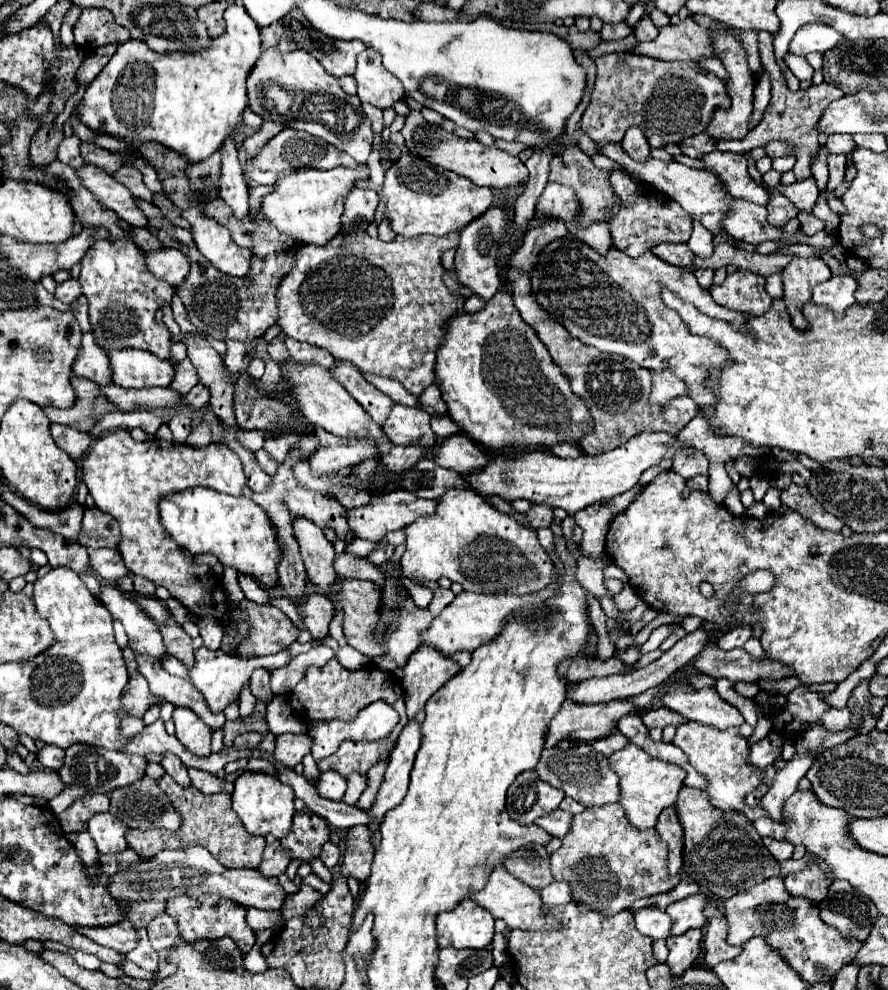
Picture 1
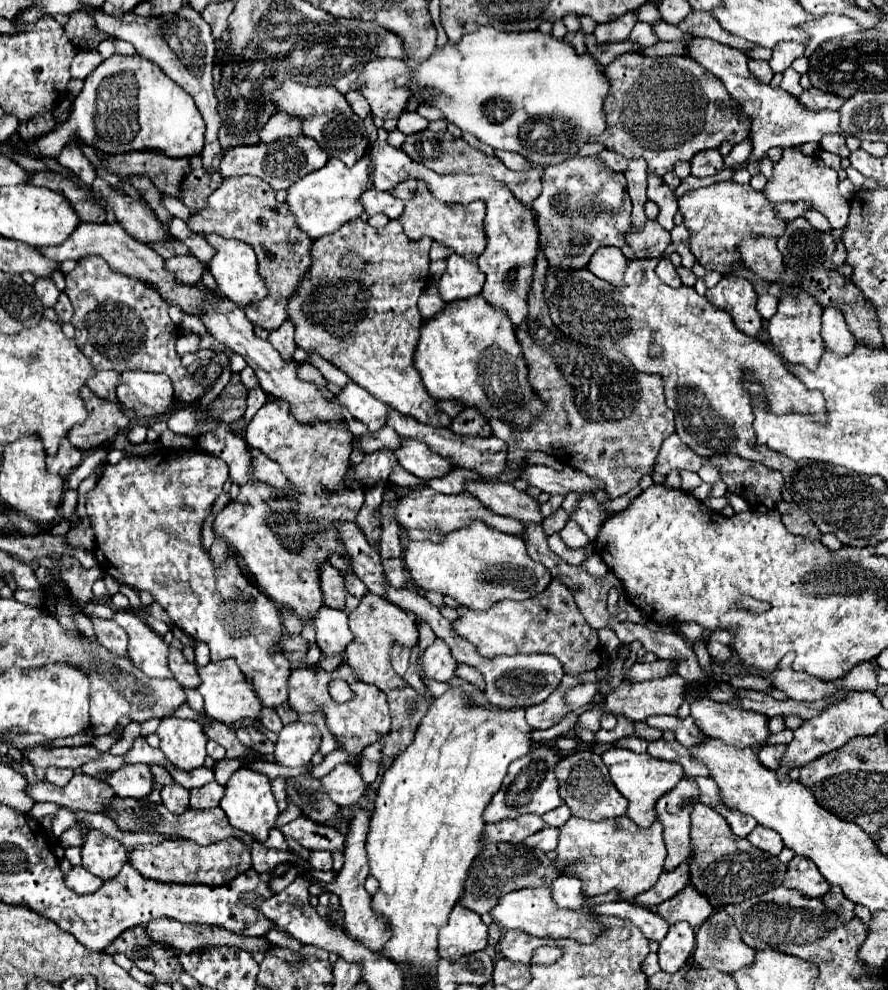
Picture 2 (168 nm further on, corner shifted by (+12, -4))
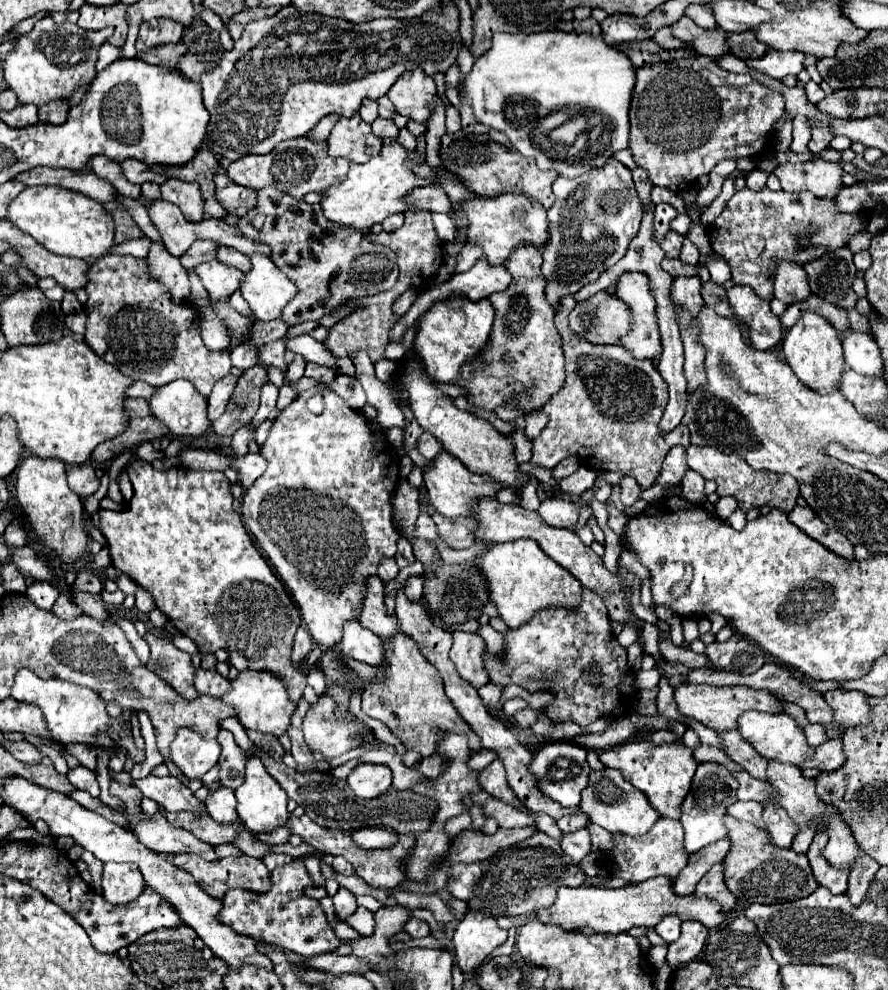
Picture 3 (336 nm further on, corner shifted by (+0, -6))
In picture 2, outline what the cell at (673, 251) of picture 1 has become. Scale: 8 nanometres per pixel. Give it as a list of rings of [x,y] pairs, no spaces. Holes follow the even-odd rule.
[[[663,257],[661,261],[659,261],[659,265],[657,265],[657,275],[659,275],[659,279],[665,283],[665,285],[669,285],[669,287],[679,287],[679,285],[683,285],[681,281],[679,281],[679,275],[677,275],[677,271],[675,271],[675,267],[673,267],[673,263],[667,259],[667,257]]]

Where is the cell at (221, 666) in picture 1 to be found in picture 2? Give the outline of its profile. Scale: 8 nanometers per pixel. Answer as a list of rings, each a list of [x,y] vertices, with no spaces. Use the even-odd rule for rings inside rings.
[[[225,659],[225,661],[217,661],[217,663],[207,663],[205,667],[199,667],[199,677],[201,677],[201,685],[199,685],[199,693],[205,697],[205,715],[231,725],[237,719],[253,719],[259,721],[261,719],[261,711],[263,711],[263,703],[259,701],[259,695],[255,693],[253,685],[245,679],[245,675],[241,673],[241,669],[237,667],[235,659]]]

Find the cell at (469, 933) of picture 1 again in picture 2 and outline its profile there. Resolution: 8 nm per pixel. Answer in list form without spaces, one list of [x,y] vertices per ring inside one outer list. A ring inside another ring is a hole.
[[[455,905],[449,915],[449,923],[439,931],[439,957],[457,961],[463,955],[485,949],[487,939],[487,925],[481,917],[471,909]]]

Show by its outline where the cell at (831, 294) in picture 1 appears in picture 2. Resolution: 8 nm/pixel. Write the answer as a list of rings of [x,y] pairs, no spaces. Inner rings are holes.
[[[827,307],[823,309],[823,329],[821,337],[833,353],[845,357],[847,353],[853,353],[857,339],[853,333],[847,329],[847,323],[843,319],[843,313],[837,307]]]

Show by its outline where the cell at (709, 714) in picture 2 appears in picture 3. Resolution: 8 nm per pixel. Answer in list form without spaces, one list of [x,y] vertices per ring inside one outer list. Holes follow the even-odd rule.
[[[745,711],[743,715],[739,715],[739,723],[737,723],[737,731],[739,735],[753,745],[753,749],[767,757],[767,759],[779,759],[783,763],[801,763],[803,759],[807,759],[807,755],[811,755],[811,747],[805,741],[803,729],[797,727],[797,723],[787,715],[787,713],[763,713],[763,711]]]

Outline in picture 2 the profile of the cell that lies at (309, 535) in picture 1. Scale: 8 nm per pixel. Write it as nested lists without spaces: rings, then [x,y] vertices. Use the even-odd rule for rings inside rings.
[[[323,565],[323,569],[321,569],[321,589],[323,589],[325,605],[329,605],[333,609],[341,609],[341,611],[347,609],[345,607],[347,587],[345,587],[345,579],[343,579],[339,569],[335,569],[331,565]]]

